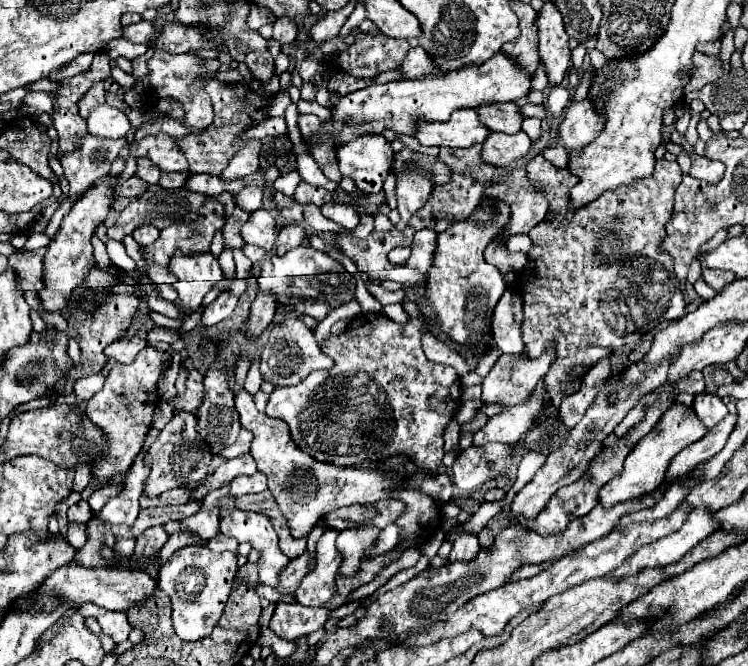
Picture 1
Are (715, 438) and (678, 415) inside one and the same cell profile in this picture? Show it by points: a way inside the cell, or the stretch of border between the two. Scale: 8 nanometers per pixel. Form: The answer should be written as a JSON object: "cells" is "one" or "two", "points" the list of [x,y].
{"cells":"two","points":[[663,483],[663,476],[666,474],[670,461],[688,445],[702,439],[709,430]]}

